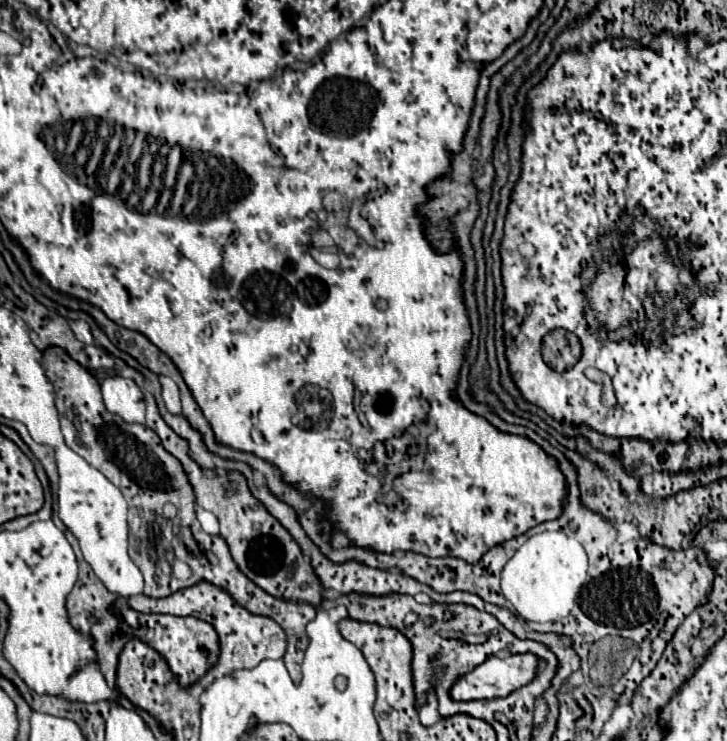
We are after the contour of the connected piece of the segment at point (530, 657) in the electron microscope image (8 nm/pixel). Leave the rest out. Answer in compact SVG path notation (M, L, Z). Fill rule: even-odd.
M517 653L507 657L489 657L483 665L475 667L471 673L463 675L451 689L451 697L455 701L471 701L471 699L495 699L495 697L507 697L515 689L531 683L537 675L537 669L541 665L541 659L533 653Z

